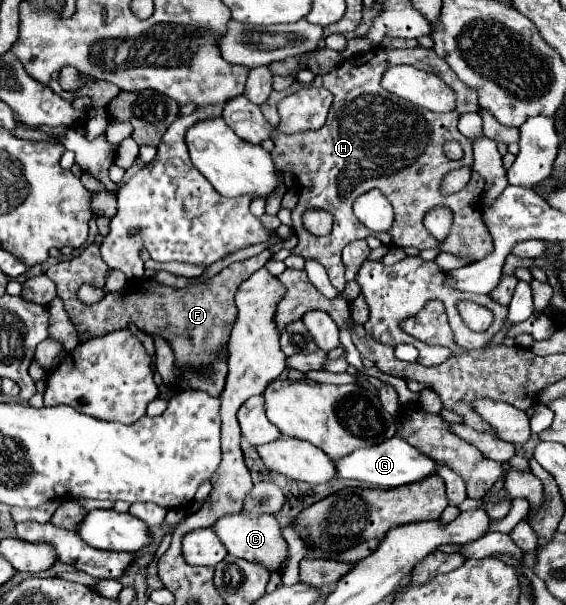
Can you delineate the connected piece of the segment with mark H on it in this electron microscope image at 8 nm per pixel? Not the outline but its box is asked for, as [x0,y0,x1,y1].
[261,49,493,293]

